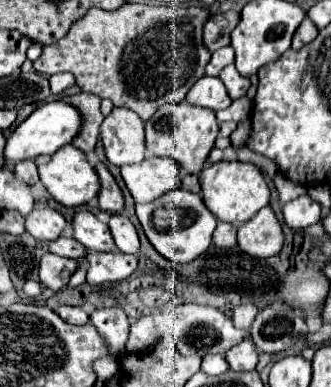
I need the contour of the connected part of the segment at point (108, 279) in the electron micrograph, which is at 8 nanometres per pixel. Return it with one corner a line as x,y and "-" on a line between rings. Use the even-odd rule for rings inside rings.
88,253
88,283
102,285
130,277
138,267
136,255
126,253

